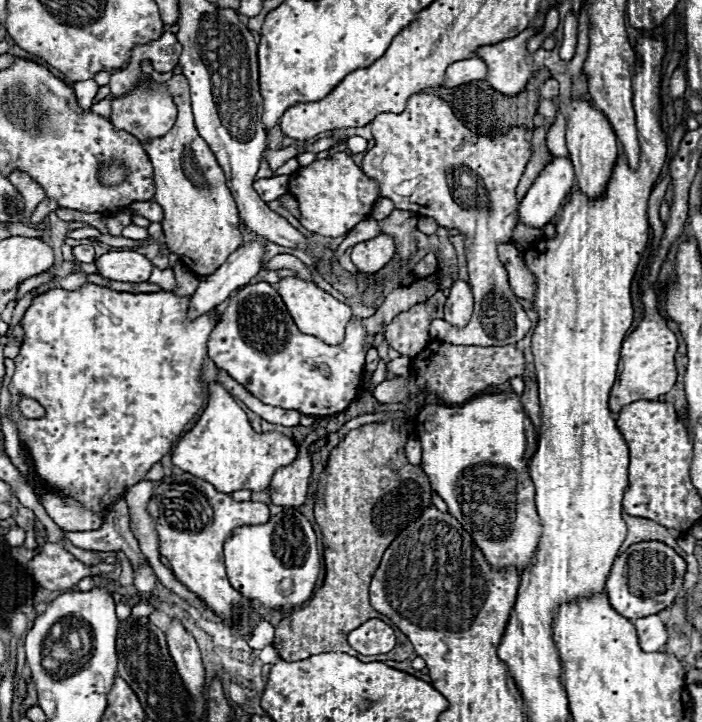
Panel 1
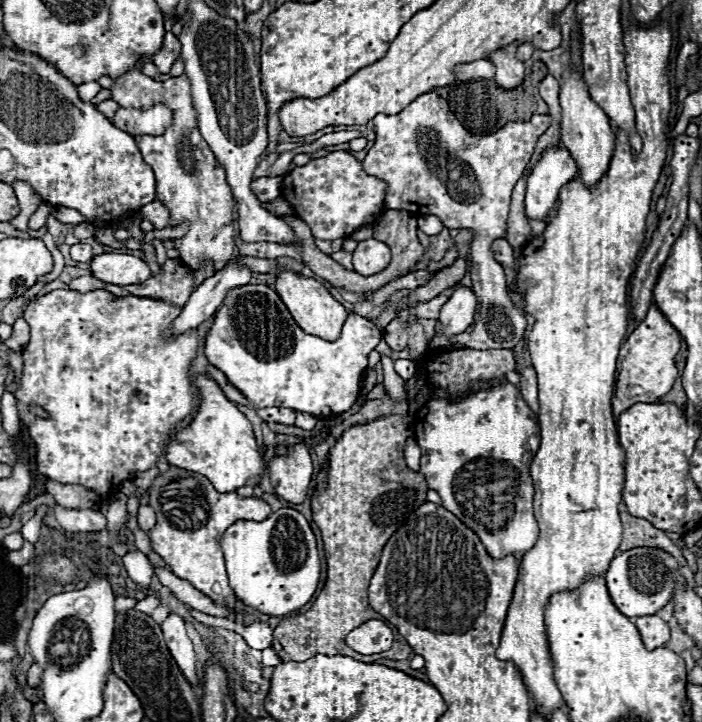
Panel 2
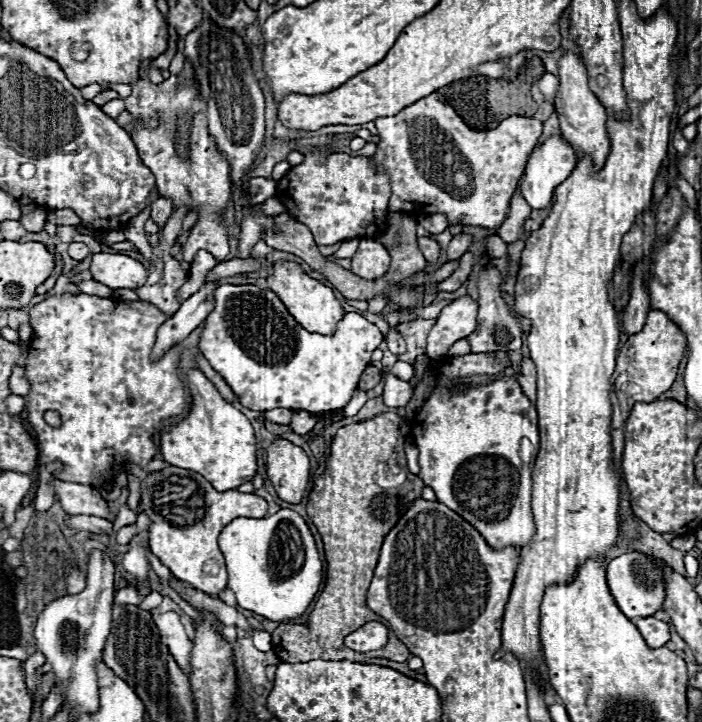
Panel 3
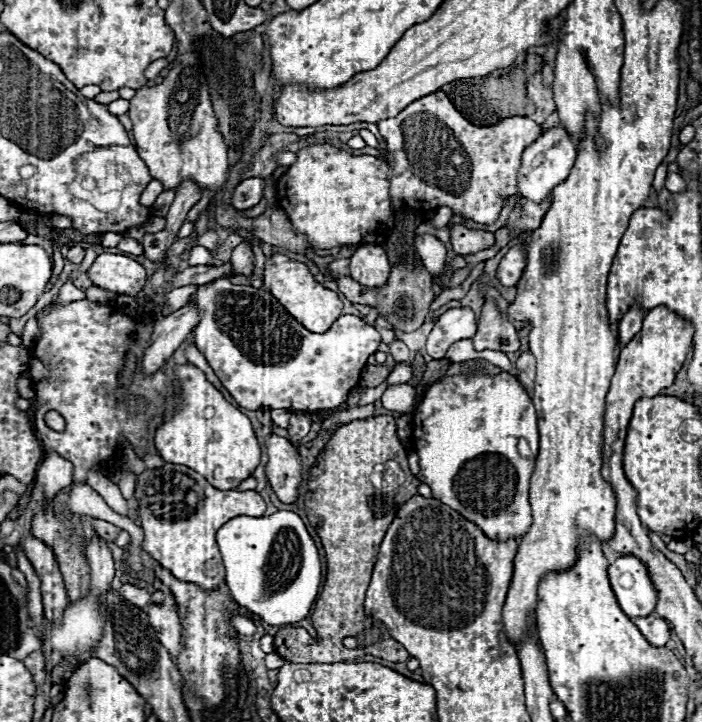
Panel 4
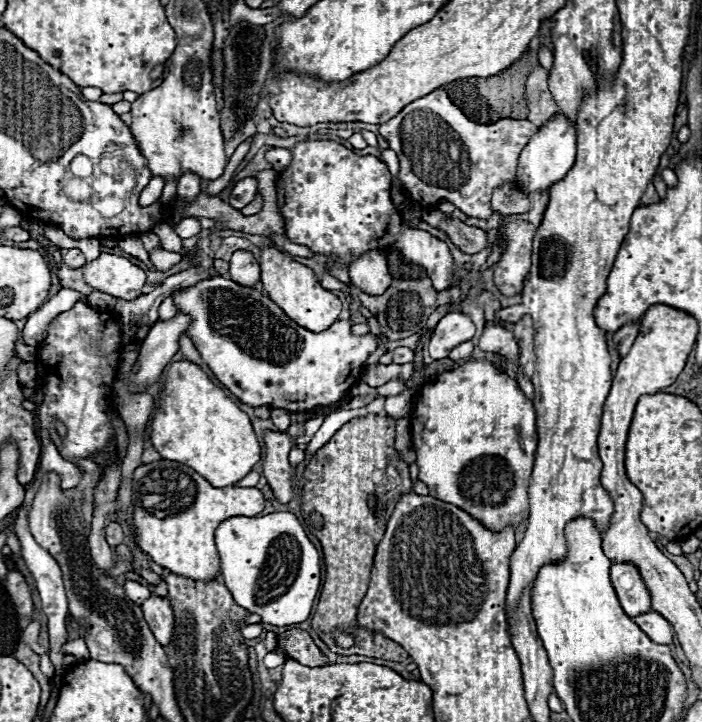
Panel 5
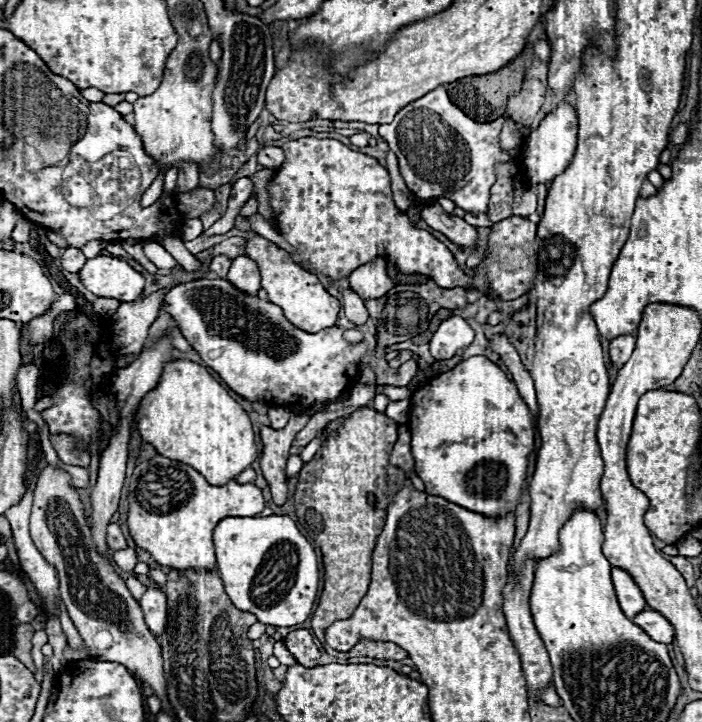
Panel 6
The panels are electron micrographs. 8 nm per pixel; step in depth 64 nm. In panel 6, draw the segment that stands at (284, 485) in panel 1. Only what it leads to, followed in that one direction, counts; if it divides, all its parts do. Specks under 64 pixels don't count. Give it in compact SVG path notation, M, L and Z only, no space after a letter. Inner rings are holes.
M292 412L288 426L284 430L272 430L268 426L260 426L260 440L262 440L262 452L260 452L260 468L264 472L264 478L268 480L268 486L272 490L272 500L276 504L284 504L288 496L286 488L286 460L288 450L292 446L292 440L298 430L304 428L310 416Z

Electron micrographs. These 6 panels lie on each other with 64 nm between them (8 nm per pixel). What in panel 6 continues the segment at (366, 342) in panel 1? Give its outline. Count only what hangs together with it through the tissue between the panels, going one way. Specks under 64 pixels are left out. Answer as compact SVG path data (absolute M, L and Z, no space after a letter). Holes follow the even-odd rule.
M224 278L214 280L192 280L184 284L176 284L168 290L164 298L166 310L184 334L184 338L190 342L190 346L200 354L200 358L220 374L220 378L240 396L252 402L268 402L278 404L288 410L306 410L316 402L334 402L346 386L356 378L358 366L362 360L362 354L366 352L366 344L360 342L356 346L350 346L342 334L344 328L332 326L324 328L316 334L302 332L294 328L284 316L278 306L274 306L268 300L260 300L258 296L248 296L234 288Z

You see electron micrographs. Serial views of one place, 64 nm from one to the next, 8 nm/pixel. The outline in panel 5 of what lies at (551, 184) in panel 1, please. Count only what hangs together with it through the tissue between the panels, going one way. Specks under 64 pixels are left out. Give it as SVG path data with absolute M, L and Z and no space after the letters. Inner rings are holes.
M556 114L554 118L546 120L538 132L530 138L530 142L520 152L518 160L518 188L526 194L540 192L550 188L554 182L562 180L566 172L572 168L576 158L576 126L570 118L564 118L564 114Z

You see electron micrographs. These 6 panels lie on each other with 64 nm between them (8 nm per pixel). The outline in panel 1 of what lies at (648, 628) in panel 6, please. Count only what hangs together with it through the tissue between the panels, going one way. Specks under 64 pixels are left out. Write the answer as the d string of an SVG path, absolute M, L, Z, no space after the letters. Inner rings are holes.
M656 614L646 616L646 618L638 618L634 622L634 626L636 626L638 640L640 640L640 646L644 652L656 652L668 640L668 630Z

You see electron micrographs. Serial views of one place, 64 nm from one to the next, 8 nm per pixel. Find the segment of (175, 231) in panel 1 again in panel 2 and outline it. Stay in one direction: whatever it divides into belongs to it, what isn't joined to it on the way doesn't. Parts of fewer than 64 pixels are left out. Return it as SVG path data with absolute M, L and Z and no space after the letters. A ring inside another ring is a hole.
M135 66L114 82L116 88L112 88L112 100L120 102L120 106L148 110L148 106L164 104L172 110L172 124L164 130L164 134L136 136L136 144L142 152L144 162L156 174L156 198L170 208L168 224L178 226L184 220L190 220L188 234L170 240L174 248L180 250L180 260L190 268L200 268L202 260L210 258L214 262L214 268L222 268L232 258L234 250L234 226L230 226L234 198L226 182L224 166L216 160L210 146L200 134L188 76L182 74L166 82L154 82Z

